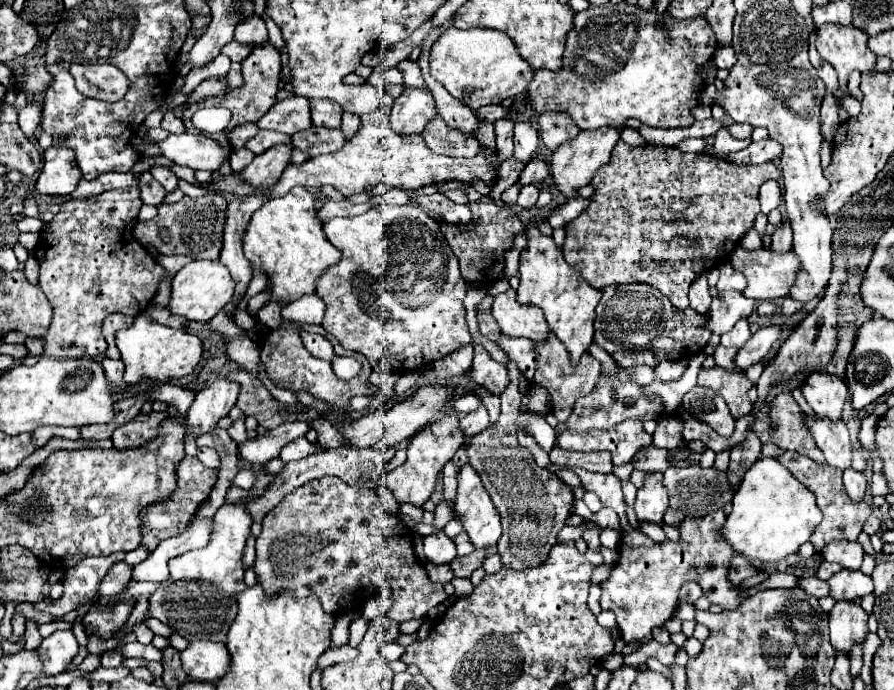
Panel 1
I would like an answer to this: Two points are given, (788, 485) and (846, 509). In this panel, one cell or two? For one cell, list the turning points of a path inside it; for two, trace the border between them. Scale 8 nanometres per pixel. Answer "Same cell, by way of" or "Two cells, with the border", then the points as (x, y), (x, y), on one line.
Two cells, with the border (776, 458), (777, 461), (781, 462), (781, 465), (787, 467), (813, 493), (816, 504), (821, 510), (823, 520), (820, 525), (815, 527), (810, 541)

